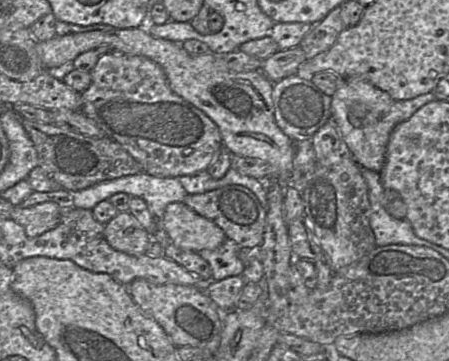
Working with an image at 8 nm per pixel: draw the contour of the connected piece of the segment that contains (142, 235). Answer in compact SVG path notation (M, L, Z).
M120 192L108 199L118 213L104 225L104 236L115 250L139 256L146 253L151 236L128 211L129 198L129 195Z

